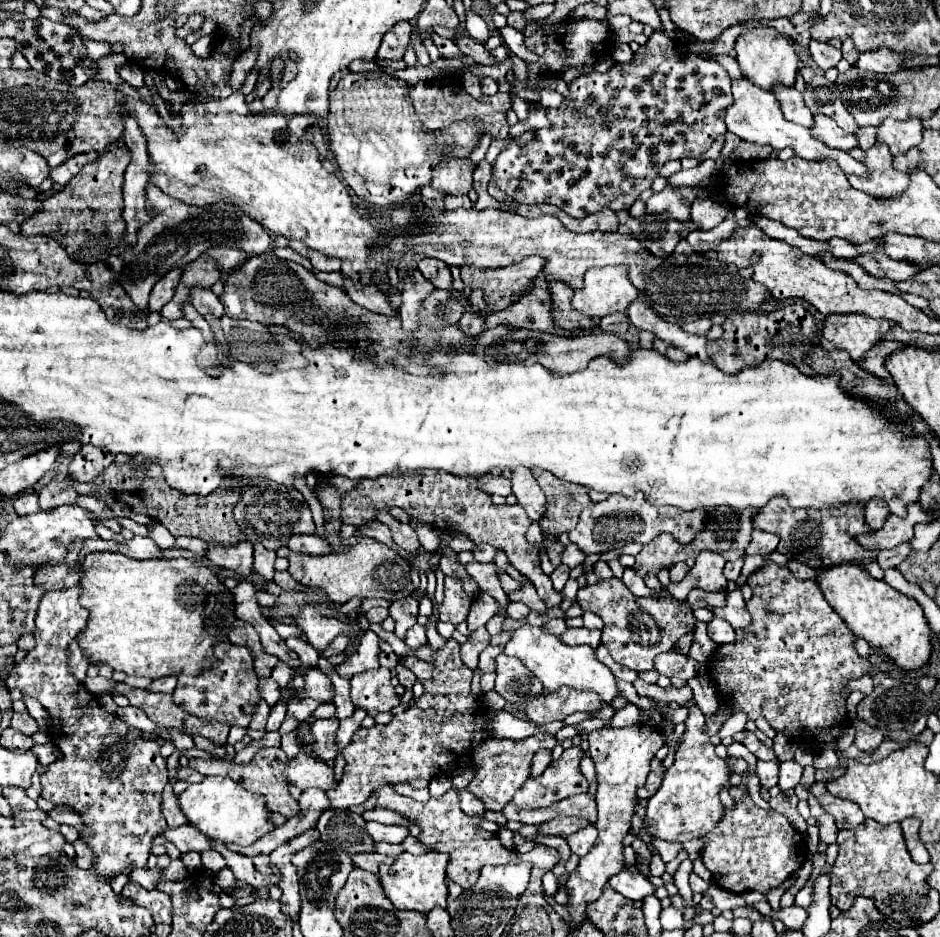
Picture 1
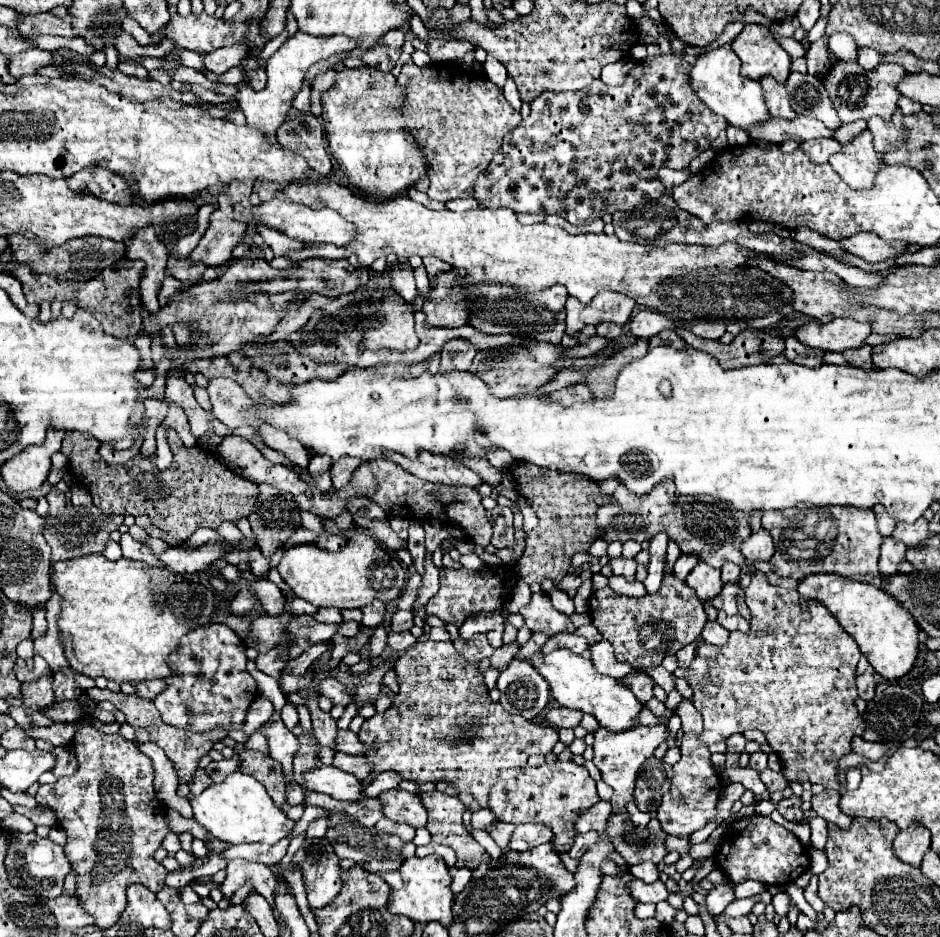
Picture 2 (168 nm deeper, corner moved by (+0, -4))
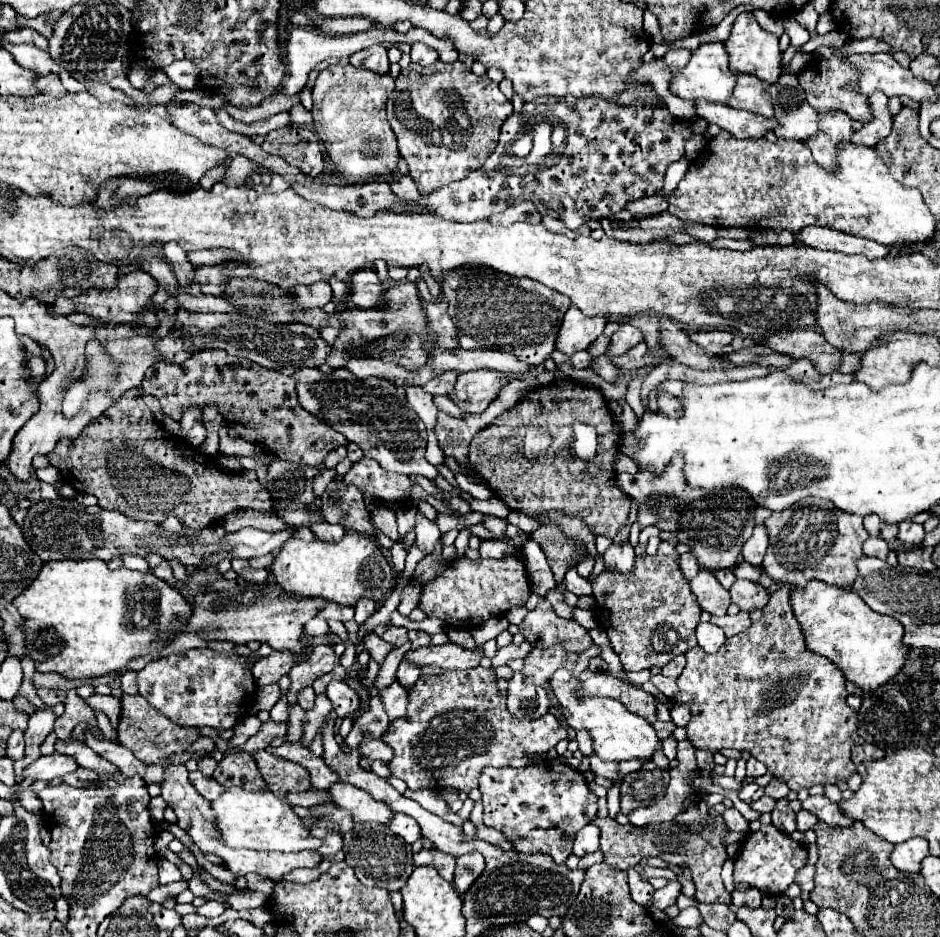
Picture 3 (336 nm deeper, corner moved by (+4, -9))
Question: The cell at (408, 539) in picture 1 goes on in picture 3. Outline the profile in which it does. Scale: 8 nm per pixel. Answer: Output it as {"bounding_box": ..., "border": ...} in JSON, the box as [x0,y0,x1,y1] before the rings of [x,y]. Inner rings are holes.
{"bounding_box":[320,481,374,537],"border":[[[332,481],[320,497],[320,511],[328,523],[340,523],[346,529],[374,537],[370,513],[366,511],[362,491],[356,489],[356,485]]]}

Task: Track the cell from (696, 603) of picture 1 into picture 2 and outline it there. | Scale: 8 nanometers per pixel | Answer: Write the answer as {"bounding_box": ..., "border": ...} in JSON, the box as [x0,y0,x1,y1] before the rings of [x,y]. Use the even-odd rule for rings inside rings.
{"bounding_box":[710,582,740,614],"border":[[[738,582],[736,584],[726,584],[724,588],[722,588],[722,592],[716,596],[716,598],[712,598],[710,600],[710,604],[714,606],[714,608],[718,608],[718,610],[724,610],[726,614],[738,614],[738,608],[736,608],[736,594],[738,594],[738,590],[740,590],[740,586],[738,586]]]}

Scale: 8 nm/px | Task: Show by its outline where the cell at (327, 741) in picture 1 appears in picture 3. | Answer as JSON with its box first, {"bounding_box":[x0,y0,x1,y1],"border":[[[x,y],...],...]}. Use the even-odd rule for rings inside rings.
{"bounding_box":[358,739,392,761],"border":[[[372,739],[372,741],[362,741],[358,751],[364,755],[364,757],[370,757],[370,759],[382,759],[382,761],[392,761],[392,747],[386,745],[382,739]]]}

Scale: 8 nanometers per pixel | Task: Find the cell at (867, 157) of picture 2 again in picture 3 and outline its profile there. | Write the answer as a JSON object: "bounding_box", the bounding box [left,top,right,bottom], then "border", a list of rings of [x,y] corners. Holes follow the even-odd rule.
{"bounding_box":[804,111,854,171],"border":[[[818,111],[818,119],[820,119],[820,133],[816,133],[816,137],[810,137],[804,143],[812,151],[818,165],[822,165],[826,171],[836,171],[838,167],[836,147],[842,141],[850,141],[854,133],[852,129],[854,121],[846,113],[840,113],[840,111],[832,111],[832,113]]]}

